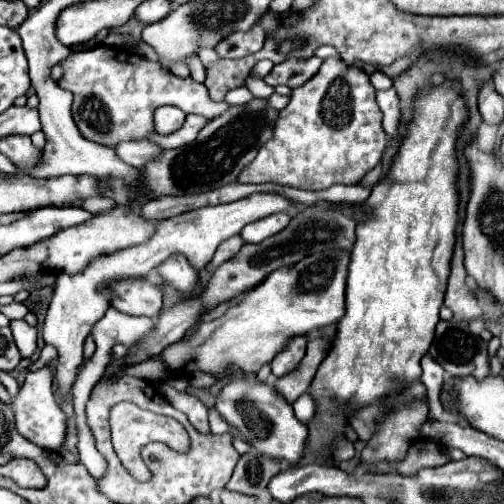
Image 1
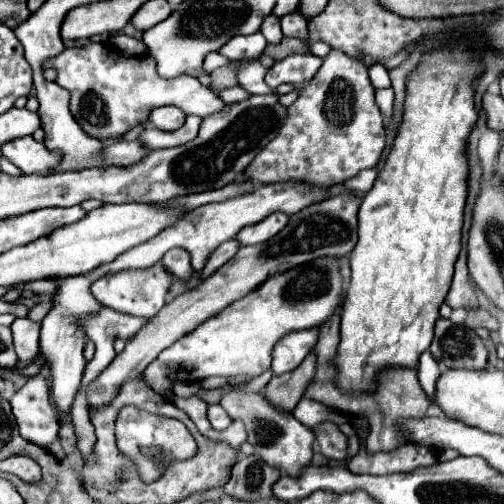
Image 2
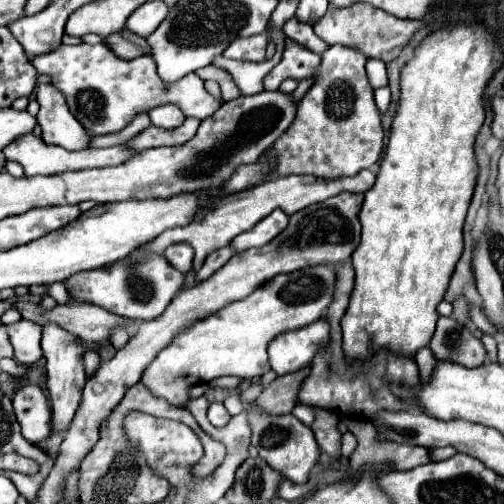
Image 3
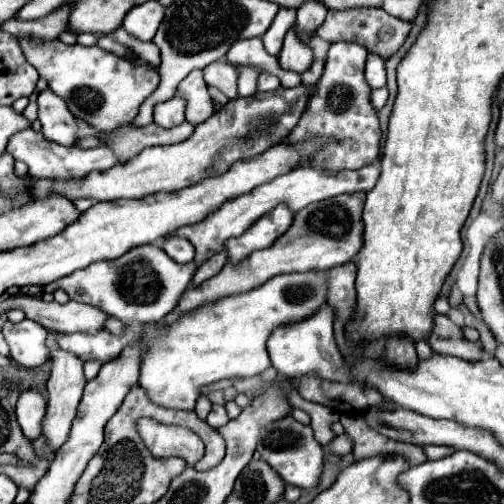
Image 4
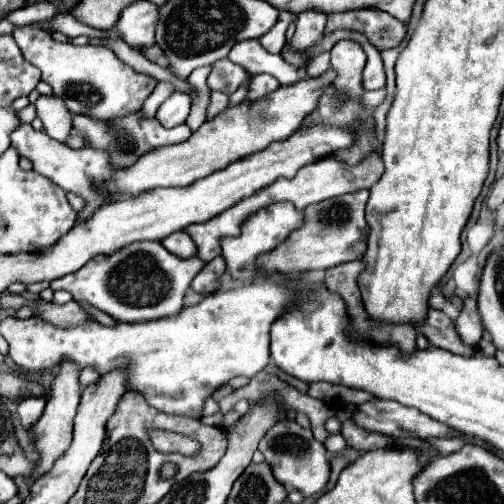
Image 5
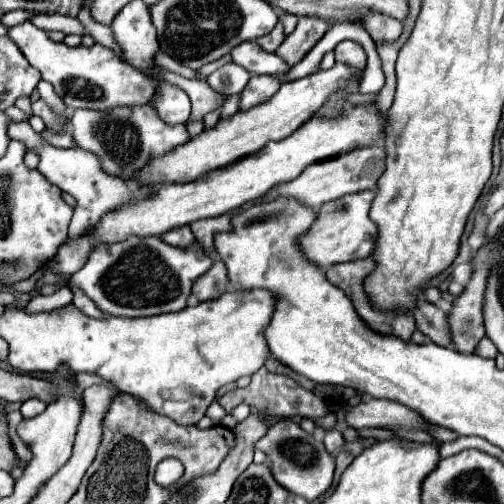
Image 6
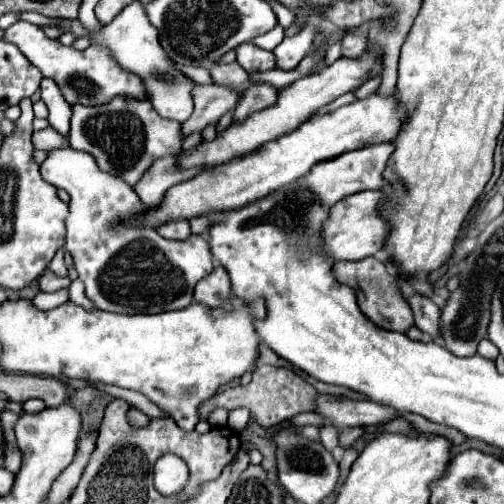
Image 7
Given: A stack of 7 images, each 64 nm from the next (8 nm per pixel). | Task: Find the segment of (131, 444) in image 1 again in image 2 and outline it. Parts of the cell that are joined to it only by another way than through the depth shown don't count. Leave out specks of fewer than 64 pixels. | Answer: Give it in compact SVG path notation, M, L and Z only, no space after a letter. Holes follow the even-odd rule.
M124 406L120 410L120 416L116 416L116 446L127 458L130 458L137 467L140 477L146 483L147 481L154 481L155 476L162 474L162 466L152 462L150 458L142 456L140 450L144 446L160 446L166 456L176 458L176 460L190 458L196 452L194 438L182 422L172 420L172 418L164 418L158 414L150 414L146 410L138 410L136 406Z

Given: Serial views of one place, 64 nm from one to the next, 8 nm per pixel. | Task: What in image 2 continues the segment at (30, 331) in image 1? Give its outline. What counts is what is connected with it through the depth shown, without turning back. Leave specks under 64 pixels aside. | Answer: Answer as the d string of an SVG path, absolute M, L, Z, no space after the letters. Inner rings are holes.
M16 318L10 328L14 334L14 348L16 348L18 360L34 360L40 354L40 348L38 348L40 324L28 318Z

